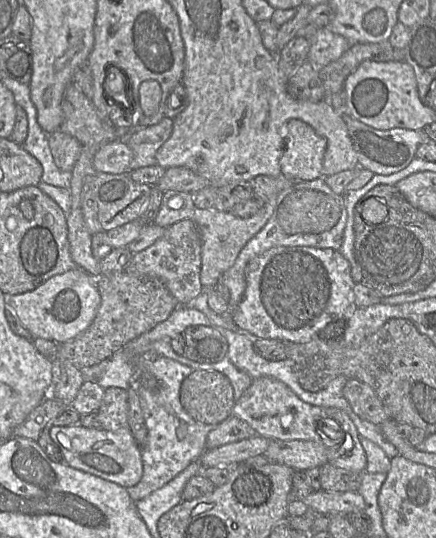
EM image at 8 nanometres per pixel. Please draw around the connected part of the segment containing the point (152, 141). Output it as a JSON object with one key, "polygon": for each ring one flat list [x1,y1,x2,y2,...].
{"polygon":[[166,117,156,125,134,128,125,139,133,154,130,171,156,165,156,153,169,139,172,129,173,119]]}

